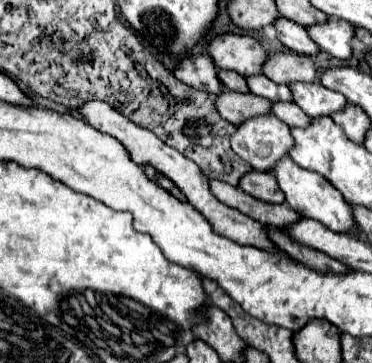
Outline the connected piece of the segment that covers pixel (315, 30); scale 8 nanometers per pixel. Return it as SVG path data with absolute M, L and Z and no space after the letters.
M328 19L308 27L308 35L316 41L322 51L328 51L332 57L348 59L352 55L350 41L354 37L354 27L342 19Z

